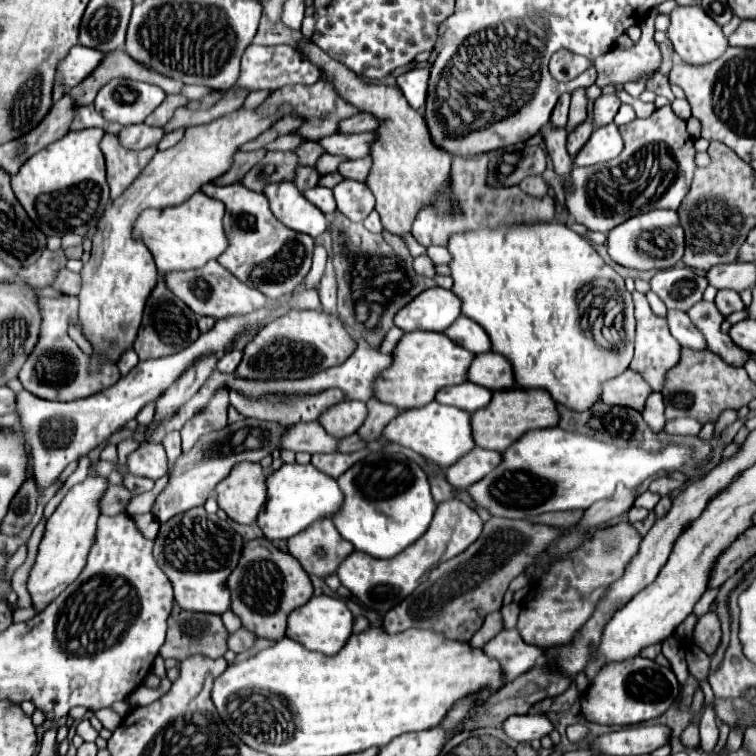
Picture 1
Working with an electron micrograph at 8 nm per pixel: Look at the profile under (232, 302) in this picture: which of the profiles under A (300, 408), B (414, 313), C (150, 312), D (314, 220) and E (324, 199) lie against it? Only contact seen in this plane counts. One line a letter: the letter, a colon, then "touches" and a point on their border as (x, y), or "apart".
A: apart
B: apart
C: touches (179, 298)
D: apart
E: apart

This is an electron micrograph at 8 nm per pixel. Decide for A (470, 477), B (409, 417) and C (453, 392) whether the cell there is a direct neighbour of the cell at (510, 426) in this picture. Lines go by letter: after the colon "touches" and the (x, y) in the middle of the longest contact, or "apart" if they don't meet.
A: touches (488, 449)
B: touches (471, 430)
C: touches (486, 405)

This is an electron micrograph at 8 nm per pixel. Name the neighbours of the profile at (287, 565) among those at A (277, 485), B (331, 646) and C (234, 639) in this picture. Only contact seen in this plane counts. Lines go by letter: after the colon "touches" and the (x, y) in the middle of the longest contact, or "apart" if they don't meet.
A: touches (268, 539)
B: touches (294, 611)
C: touches (251, 631)

